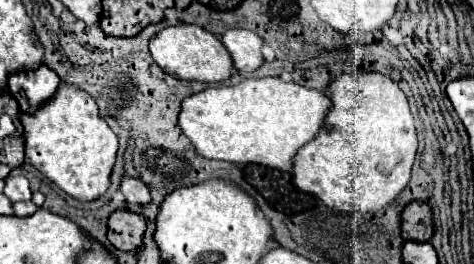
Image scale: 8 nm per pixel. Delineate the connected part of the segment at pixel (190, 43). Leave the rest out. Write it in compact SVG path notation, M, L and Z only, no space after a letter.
M179 24L161 30L161 34L157 34L157 38L153 38L153 42L149 44L149 50L155 62L161 66L161 70L179 80L211 84L229 80L235 72L231 54L227 52L225 44L211 32L193 24Z

